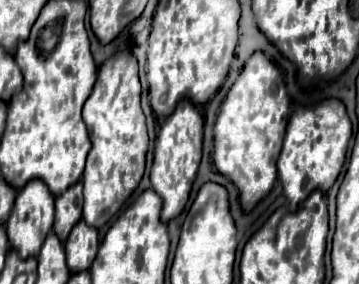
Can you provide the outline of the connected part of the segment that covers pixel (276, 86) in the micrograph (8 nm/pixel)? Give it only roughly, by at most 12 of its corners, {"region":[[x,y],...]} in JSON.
{"region":[[262,52],[214,126],[214,166],[250,212],[276,182],[290,98]]}

